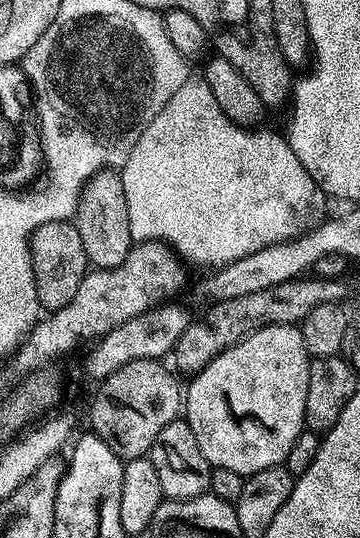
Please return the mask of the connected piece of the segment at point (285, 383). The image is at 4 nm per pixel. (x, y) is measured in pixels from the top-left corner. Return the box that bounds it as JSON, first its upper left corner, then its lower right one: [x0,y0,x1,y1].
[182,324,310,478]

